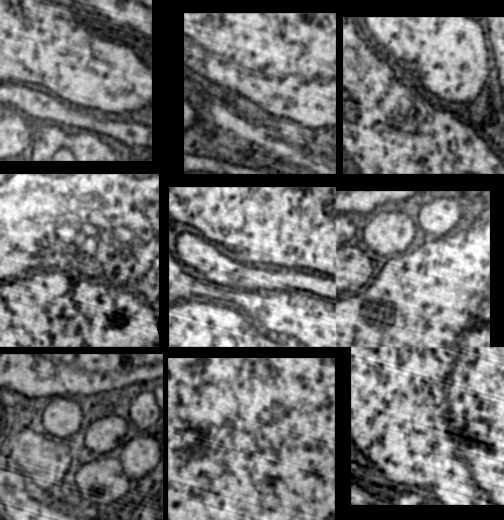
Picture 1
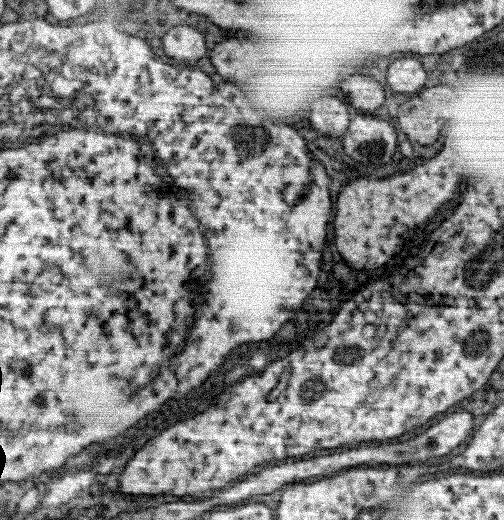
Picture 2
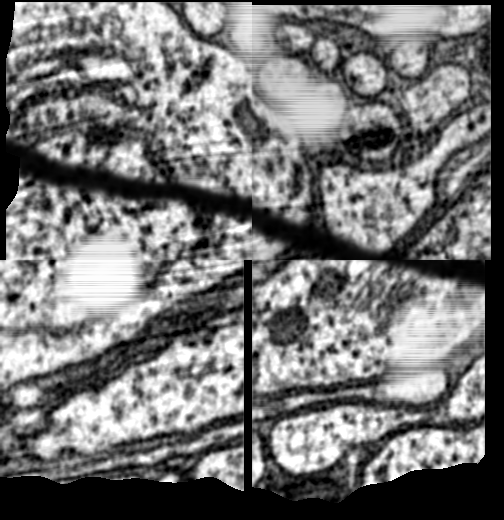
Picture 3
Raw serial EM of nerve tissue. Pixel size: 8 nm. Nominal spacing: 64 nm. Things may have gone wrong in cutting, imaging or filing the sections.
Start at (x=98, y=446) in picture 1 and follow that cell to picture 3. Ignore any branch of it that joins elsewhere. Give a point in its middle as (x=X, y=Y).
(x=364, y=73)

